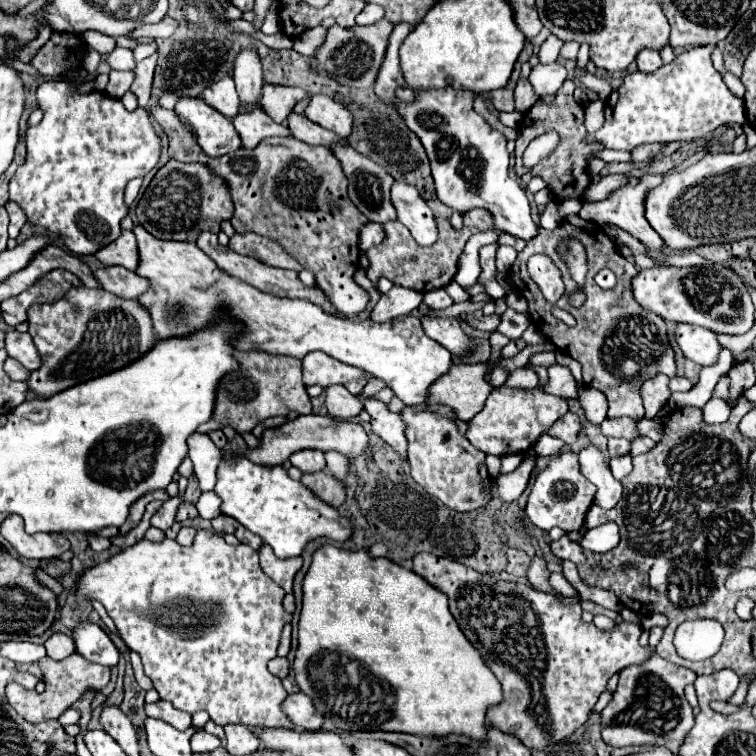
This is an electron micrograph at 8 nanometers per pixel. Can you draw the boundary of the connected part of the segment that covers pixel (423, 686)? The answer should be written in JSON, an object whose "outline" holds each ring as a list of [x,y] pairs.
{"outline":[[[322,546],[312,556],[312,566],[304,578],[302,584],[304,598],[302,598],[302,612],[300,612],[300,624],[298,624],[298,650],[294,658],[294,672],[296,682],[300,690],[312,698],[316,710],[330,722],[336,724],[336,728],[354,732],[374,732],[374,730],[386,730],[386,732],[406,732],[406,734],[418,734],[418,736],[434,736],[434,738],[446,738],[450,734],[468,736],[472,740],[486,740],[486,710],[490,706],[500,704],[504,700],[502,686],[496,680],[494,672],[484,664],[482,656],[472,648],[470,640],[464,636],[464,632],[458,628],[454,616],[448,610],[448,598],[444,598],[442,592],[438,592],[434,586],[426,584],[424,578],[416,576],[412,570],[406,570],[398,564],[392,564],[388,558],[368,558],[366,550],[360,552],[346,552],[336,546]]]}

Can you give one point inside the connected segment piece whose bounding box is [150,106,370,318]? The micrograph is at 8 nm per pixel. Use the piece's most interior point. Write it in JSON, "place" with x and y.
{"place":[281,189]}

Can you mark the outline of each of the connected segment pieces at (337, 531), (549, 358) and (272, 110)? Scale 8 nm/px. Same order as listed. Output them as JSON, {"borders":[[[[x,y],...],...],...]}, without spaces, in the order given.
{"borders":[[[[224,454],[218,466],[218,484],[214,492],[222,498],[222,514],[232,516],[244,528],[258,534],[272,546],[276,558],[286,560],[300,556],[308,542],[318,538],[330,538],[334,542],[346,542],[354,526],[334,506],[320,500],[304,484],[292,480],[282,466],[264,468],[238,454]]],[[[540,352],[540,354],[534,354],[534,356],[530,358],[530,364],[532,364],[532,366],[544,366],[544,368],[550,368],[554,362],[556,362],[554,352]]],[[[264,84],[260,106],[268,116],[272,116],[274,122],[282,122],[294,110],[296,102],[306,98],[308,98],[308,92],[304,92],[302,88],[284,88],[274,84]]]]}

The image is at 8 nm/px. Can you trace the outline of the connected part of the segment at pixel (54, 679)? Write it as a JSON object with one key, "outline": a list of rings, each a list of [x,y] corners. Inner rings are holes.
{"outline":[[[72,654],[72,656],[68,656],[66,660],[60,660],[60,662],[46,656],[46,658],[42,658],[38,664],[40,664],[42,674],[44,674],[44,678],[46,678],[46,692],[44,692],[44,694],[38,694],[36,690],[28,690],[14,682],[8,684],[5,689],[8,704],[10,704],[24,720],[28,720],[28,722],[32,722],[32,724],[58,718],[58,716],[60,716],[64,710],[68,710],[88,688],[102,690],[102,688],[110,682],[110,670],[108,670],[108,668],[84,660],[80,654]]]}

